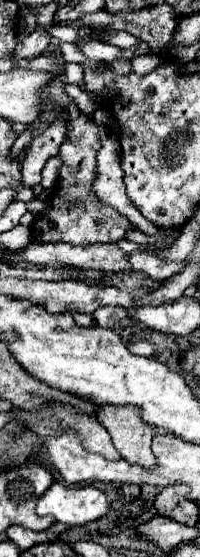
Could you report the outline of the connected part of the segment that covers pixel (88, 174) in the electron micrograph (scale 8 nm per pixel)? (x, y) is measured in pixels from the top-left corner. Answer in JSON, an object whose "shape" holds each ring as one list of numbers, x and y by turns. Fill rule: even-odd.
{"shape":[[56,78,48,86,48,96,54,104,66,106,70,112,70,136,66,136,66,144,60,148,60,158,64,160,62,178,54,184,52,196,48,200,48,206,38,214,38,222,34,222,32,240,36,242,70,242,70,244,90,244,90,242,118,242,126,236,128,230,136,230,136,226,122,216,118,210,114,210,108,204,102,204,102,200,92,192,92,180,96,178,96,154,100,150,98,142,98,126,88,120,72,102,72,98,66,96,64,88,60,86,60,80]]}

